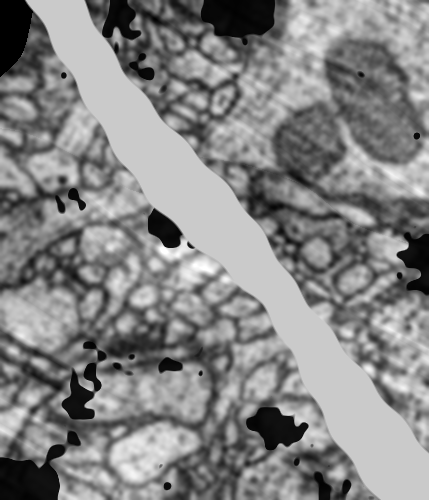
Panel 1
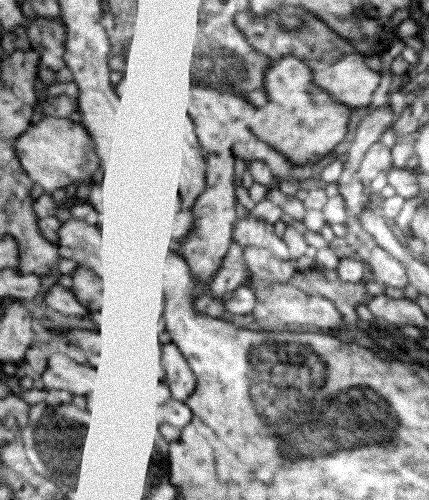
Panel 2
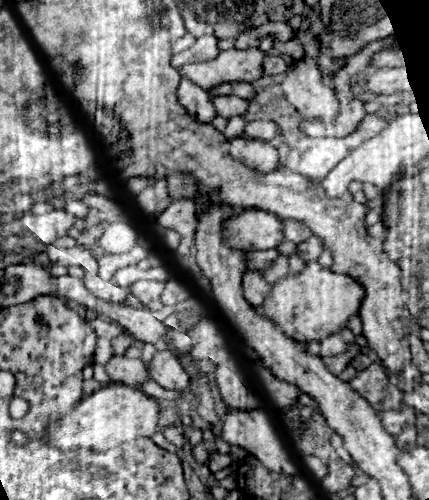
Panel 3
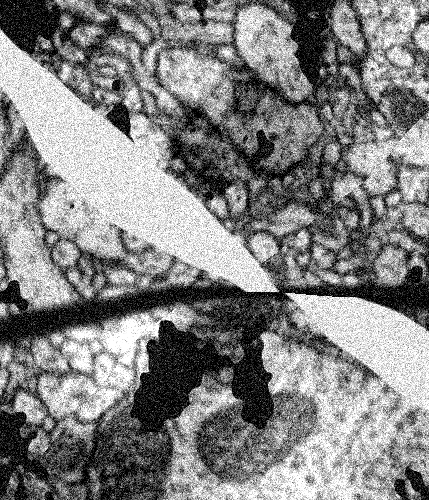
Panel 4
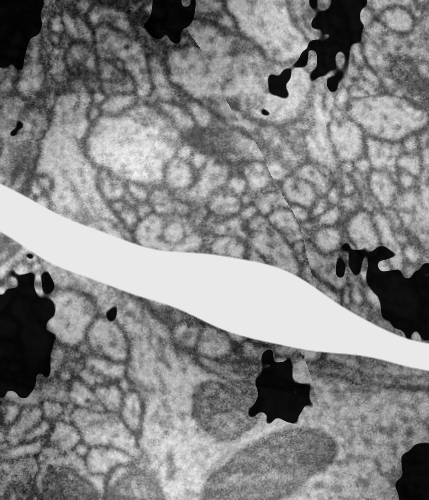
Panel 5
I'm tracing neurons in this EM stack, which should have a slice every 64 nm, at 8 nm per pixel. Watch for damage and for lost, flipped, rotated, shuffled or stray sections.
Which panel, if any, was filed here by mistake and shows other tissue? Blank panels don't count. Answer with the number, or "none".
none

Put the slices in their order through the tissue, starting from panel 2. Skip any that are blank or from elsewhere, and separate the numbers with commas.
2, 3, 1, 5, 4

